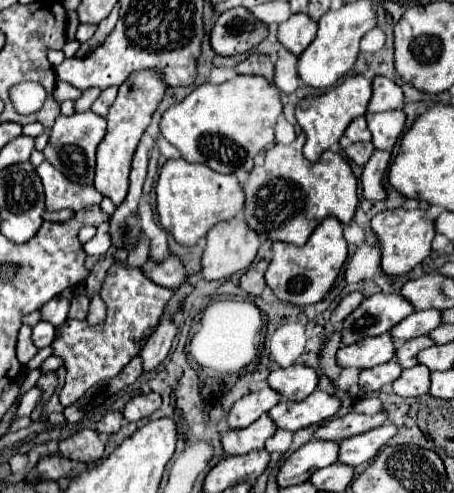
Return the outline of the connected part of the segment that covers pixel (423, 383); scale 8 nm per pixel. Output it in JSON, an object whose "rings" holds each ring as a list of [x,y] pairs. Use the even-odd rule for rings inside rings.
{"rings":[[[423,365],[403,369],[401,377],[393,381],[393,393],[401,397],[425,395],[429,391],[429,375],[429,369],[423,369]]]}

